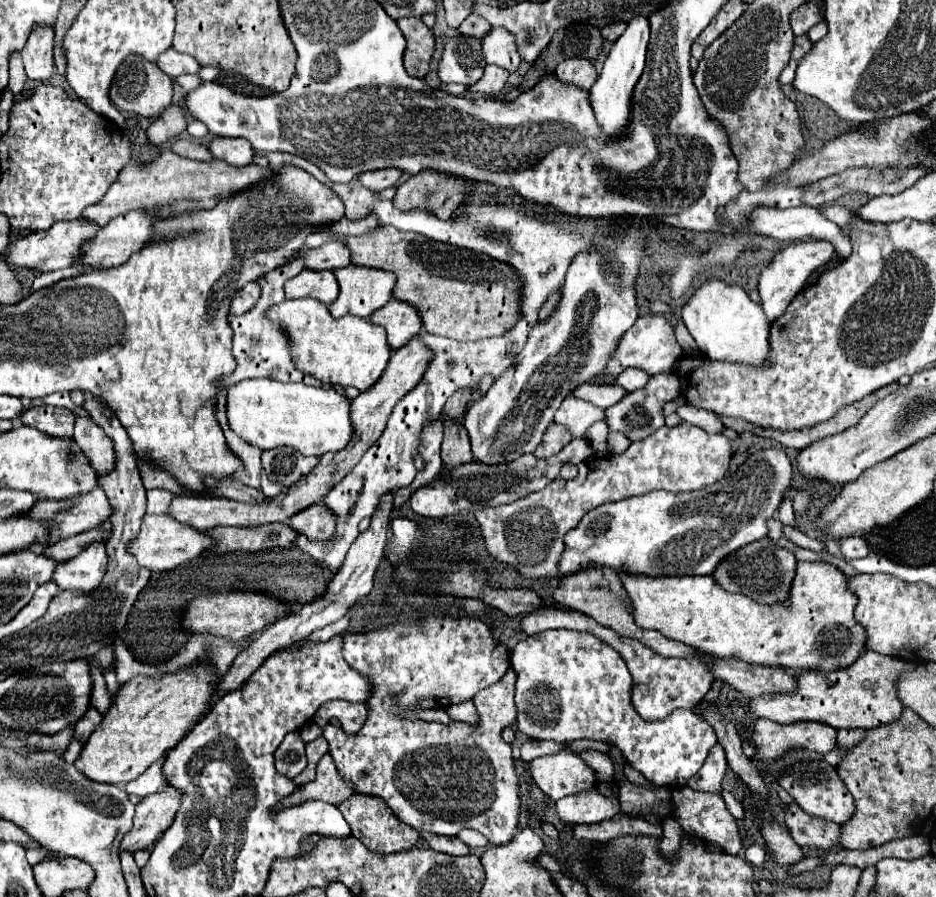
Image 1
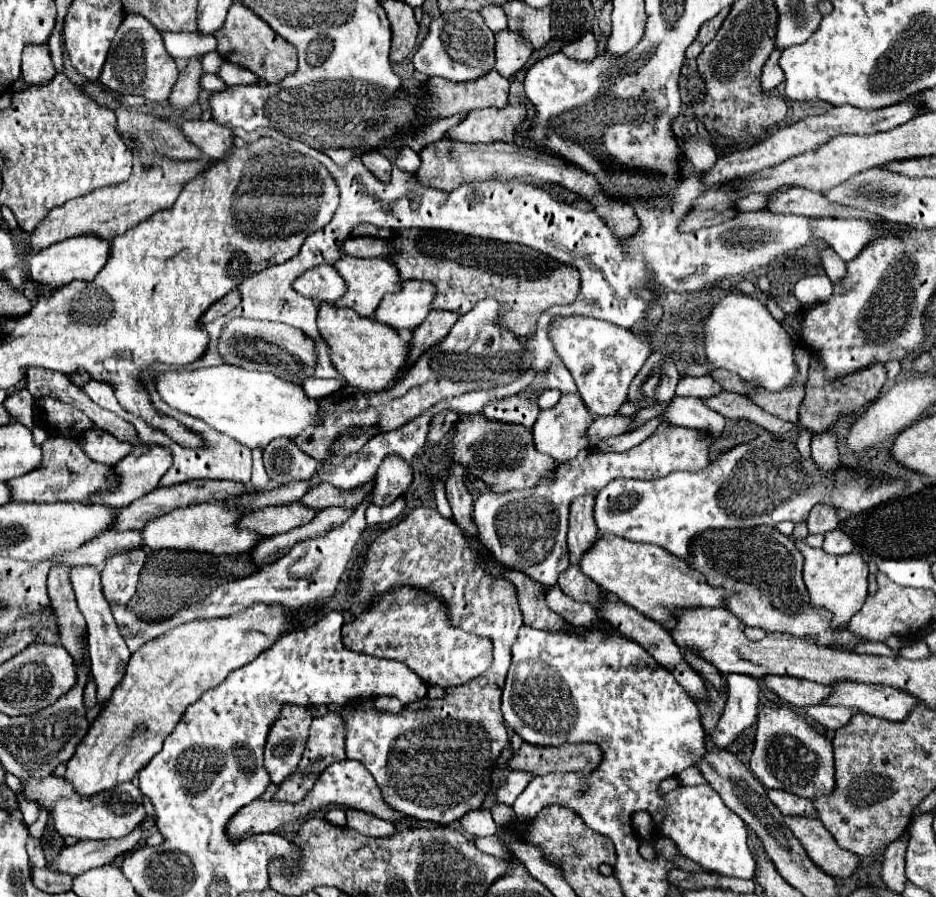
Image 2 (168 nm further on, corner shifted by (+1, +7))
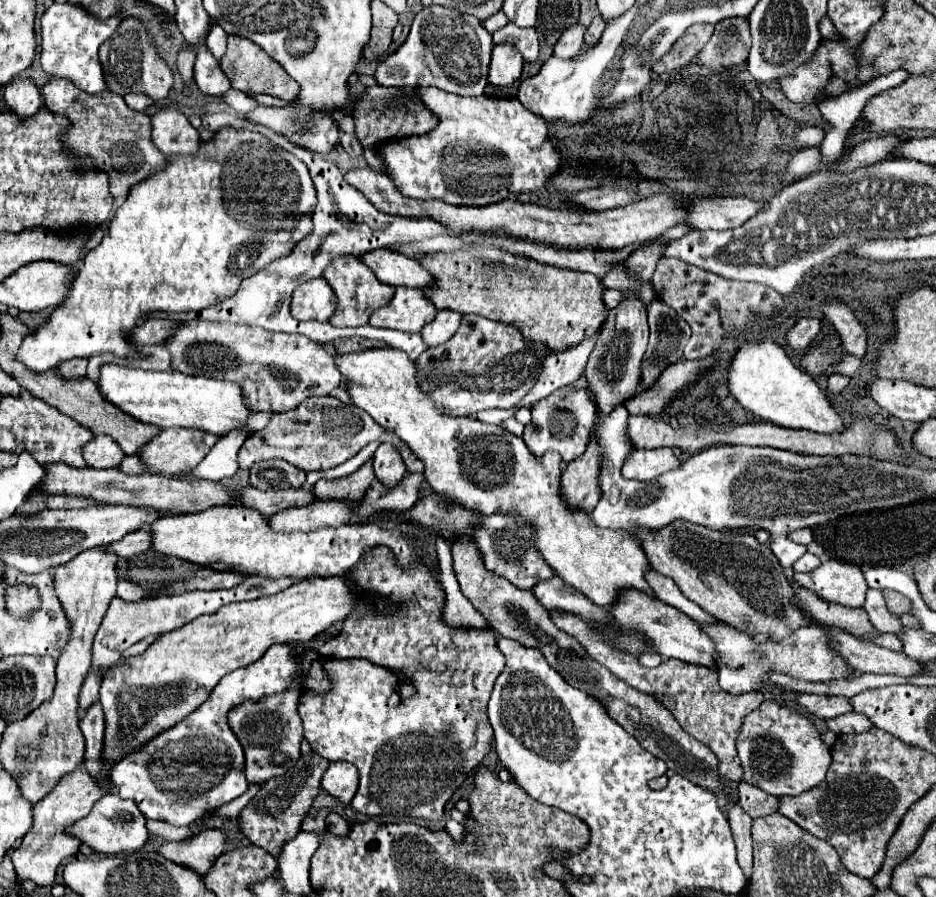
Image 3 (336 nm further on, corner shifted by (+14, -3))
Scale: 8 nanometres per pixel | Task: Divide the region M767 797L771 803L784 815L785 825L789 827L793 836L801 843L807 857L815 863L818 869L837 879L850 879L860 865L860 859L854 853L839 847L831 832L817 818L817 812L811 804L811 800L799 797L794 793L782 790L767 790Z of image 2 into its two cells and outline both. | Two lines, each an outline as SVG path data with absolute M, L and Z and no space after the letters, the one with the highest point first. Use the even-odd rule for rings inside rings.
M772 789L767 790L767 797L784 817L810 816L817 818L817 812L811 804L811 800L807 798L799 797L794 793Z
M788 816L784 820L818 869L832 878L850 879L853 876L860 865L859 857L839 847L823 822L810 816Z

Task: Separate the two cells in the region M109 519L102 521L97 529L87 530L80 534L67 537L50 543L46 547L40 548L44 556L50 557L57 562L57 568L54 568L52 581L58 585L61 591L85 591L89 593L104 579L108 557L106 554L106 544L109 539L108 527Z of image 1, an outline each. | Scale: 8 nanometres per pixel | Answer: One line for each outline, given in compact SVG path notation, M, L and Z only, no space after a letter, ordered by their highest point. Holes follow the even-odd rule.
M109 519L102 521L97 529L101 530L101 537L99 539L93 540L93 543L89 544L89 547L84 549L83 552L80 552L78 556L73 556L70 560L61 562L57 564L57 568L54 568L52 575L52 581L58 585L61 591L85 591L89 593L95 588L98 588L98 585L104 579L108 557L106 554L106 544L109 539L109 532L106 530L108 527Z
M87 530L87 532L50 543L46 547L40 548L40 552L44 556L50 557L57 564L61 564L61 562L70 560L73 556L78 556L80 552L89 547L90 543L93 543L93 540L99 539L99 537L101 537L101 530Z

